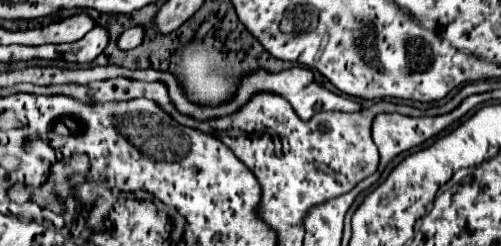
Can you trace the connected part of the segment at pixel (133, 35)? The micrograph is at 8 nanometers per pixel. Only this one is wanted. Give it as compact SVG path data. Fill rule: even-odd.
M132 26L132 28L128 28L128 30L124 30L124 34L120 36L120 40L118 40L118 46L122 48L122 50L130 50L130 48L136 48L136 46L140 46L142 44L142 40L144 40L144 26Z

